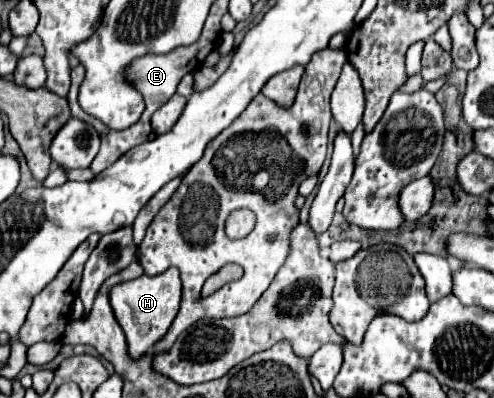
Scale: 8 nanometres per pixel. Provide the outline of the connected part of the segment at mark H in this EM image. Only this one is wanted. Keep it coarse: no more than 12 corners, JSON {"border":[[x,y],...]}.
{"border":[[177,268],[113,286],[111,306],[139,360],[181,304]]}

